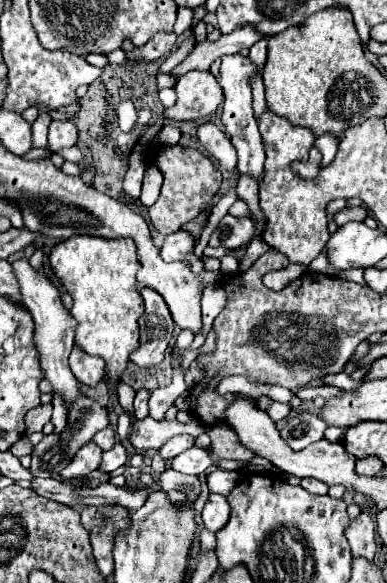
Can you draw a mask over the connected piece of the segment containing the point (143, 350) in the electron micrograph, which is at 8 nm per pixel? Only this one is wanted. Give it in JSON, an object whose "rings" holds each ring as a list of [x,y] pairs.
{"rings":[[[143,288],[141,290],[141,296],[145,300],[145,314],[139,320],[139,334],[141,334],[139,342],[141,342],[141,346],[139,346],[137,352],[131,354],[131,362],[135,362],[141,368],[153,368],[153,366],[161,364],[163,358],[165,358],[165,350],[167,350],[167,346],[169,346],[169,342],[173,338],[175,322],[171,320],[171,312],[167,312],[165,300],[155,290]]]}

